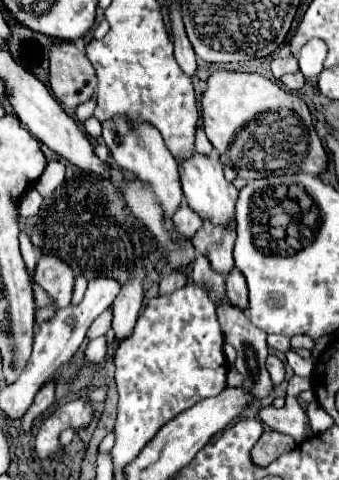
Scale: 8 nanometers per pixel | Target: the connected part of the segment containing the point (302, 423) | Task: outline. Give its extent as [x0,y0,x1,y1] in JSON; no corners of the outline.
[258,393,314,444]

